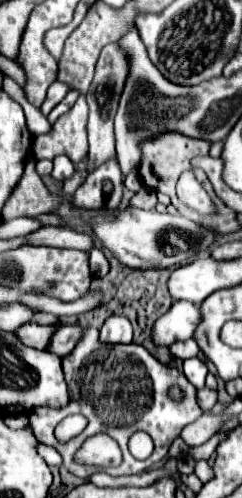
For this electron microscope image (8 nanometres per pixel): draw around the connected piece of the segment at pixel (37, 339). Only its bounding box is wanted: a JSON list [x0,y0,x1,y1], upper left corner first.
[16,325,58,349]

